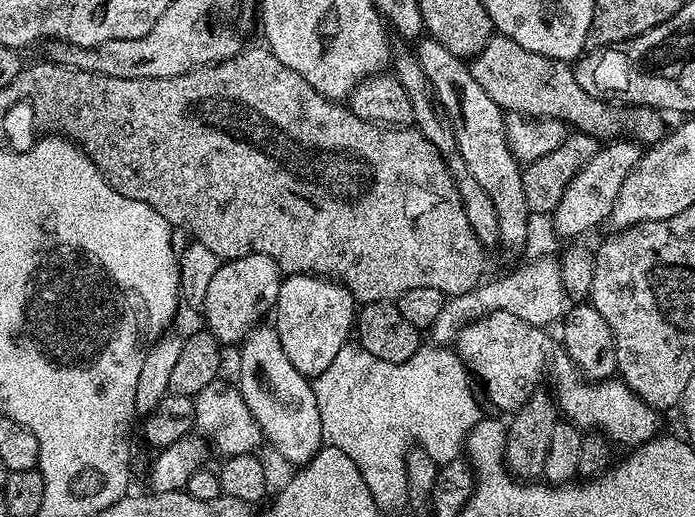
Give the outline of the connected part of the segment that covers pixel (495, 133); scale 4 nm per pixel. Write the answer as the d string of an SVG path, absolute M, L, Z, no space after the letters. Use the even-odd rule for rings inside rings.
M424 38L416 46L416 61L430 80L436 102L456 139L456 150L460 153L462 162L466 162L468 175L478 178L478 186L482 186L482 190L490 194L490 202L494 202L494 210L498 213L499 243L508 248L522 247L528 240L530 209L526 202L522 164L507 145L504 109L496 105L494 98L490 98L490 94L486 94L478 82L474 82L471 67L461 57L450 54L442 42Z

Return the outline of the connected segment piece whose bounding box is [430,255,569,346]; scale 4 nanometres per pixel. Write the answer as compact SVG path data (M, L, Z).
M555 255L540 256L537 260L532 260L529 264L521 266L517 272L512 272L509 276L504 276L501 280L492 280L481 283L472 291L453 296L447 301L438 314L438 318L432 324L430 335L435 343L440 346L448 346L460 335L460 329L466 324L472 323L477 316L484 316L488 312L509 312L518 314L522 322L530 322L534 326L544 328L561 319L566 305L569 303L567 294L560 281L560 261Z

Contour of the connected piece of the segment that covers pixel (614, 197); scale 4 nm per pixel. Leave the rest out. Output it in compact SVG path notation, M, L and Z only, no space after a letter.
M616 138L597 147L594 158L590 158L590 162L586 162L586 166L574 174L555 212L551 213L550 220L557 234L580 238L583 232L598 227L603 220L605 223L612 215L614 202L618 202L618 190L622 190L622 182L626 182L626 178L634 171L641 155L641 145L628 138Z

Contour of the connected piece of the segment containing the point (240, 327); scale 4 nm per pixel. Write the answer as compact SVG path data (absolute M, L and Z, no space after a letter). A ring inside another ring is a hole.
M250 254L246 258L223 261L207 289L202 309L202 316L208 323L205 324L207 331L212 332L221 345L239 345L263 321L260 319L275 309L281 279L279 266L274 258L266 258L266 254Z

